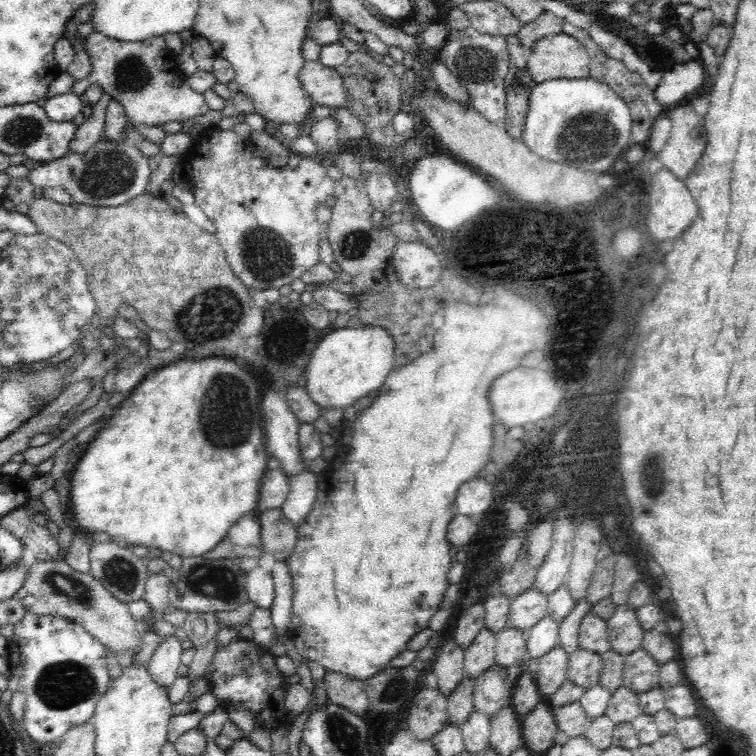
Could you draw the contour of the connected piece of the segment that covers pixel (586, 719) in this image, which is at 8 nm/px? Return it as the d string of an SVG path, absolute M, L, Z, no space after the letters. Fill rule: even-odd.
M580 701L571 702L563 707L552 707L557 730L569 738L585 737L592 719L586 714Z

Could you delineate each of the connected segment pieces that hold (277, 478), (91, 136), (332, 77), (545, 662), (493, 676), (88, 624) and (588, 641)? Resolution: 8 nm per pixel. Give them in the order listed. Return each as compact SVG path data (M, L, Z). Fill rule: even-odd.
M267 469L261 480L258 511L278 508L283 505L289 493L289 477L280 469Z
M103 92L99 102L92 106L91 116L80 125L80 134L76 134L76 142L72 142L74 154L84 154L88 152L104 134L106 126L106 108L110 104L110 96Z
M320 59L305 63L299 72L303 87L311 95L314 105L331 109L347 108L351 105L350 91L335 67L324 66Z
M559 645L548 650L545 656L538 660L538 671L534 673L537 689L540 694L549 698L562 686L567 679L569 655Z
M494 664L475 678L473 703L476 711L491 718L511 702L513 683L506 677L506 671Z
M37 559L28 569L24 586L19 588L17 596L22 606L24 606L26 613L31 611L36 615L59 615L69 619L71 622L82 626L91 636L98 639L102 646L105 646L115 655L124 649L134 649L134 651L137 651L137 654L142 650L142 642L140 639L145 632L142 630L141 624L138 624L133 619L127 604L114 598L114 596L104 588L103 584L92 577L90 573L84 574L72 569L70 565L66 564L66 560L43 561L42 559Z
M588 612L582 618L578 640L580 649L588 650L600 656L611 649L607 622L592 612Z

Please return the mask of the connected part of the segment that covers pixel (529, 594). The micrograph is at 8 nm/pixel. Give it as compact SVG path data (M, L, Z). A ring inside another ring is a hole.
M534 586L515 600L511 600L507 627L526 633L547 615L548 596L540 594Z

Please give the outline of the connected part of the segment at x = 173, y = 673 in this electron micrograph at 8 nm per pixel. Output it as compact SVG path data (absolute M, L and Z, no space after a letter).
M166 636L148 662L148 671L167 689L179 677L177 671L182 665L183 650L182 641L176 636Z

